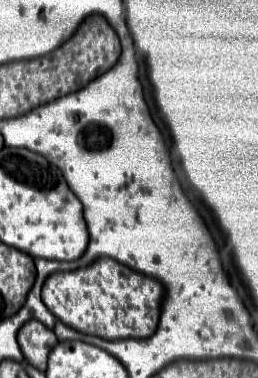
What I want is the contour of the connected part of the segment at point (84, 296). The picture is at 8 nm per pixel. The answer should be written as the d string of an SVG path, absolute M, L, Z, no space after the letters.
M99 258L91 266L75 272L55 272L43 284L45 306L63 324L105 340L149 338L161 316L165 286L145 274L139 274L117 260Z

